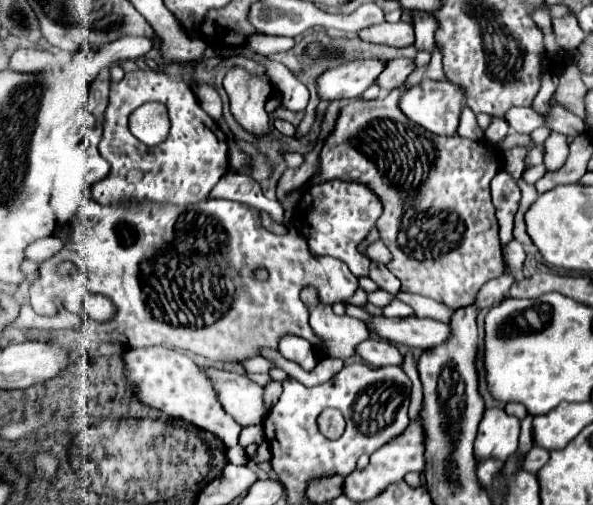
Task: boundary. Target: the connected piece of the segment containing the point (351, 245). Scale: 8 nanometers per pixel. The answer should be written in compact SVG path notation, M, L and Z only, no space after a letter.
M327 181L313 185L305 197L311 197L311 205L301 205L295 215L295 227L307 239L307 245L315 257L335 257L347 261L347 267L357 277L369 275L369 259L357 251L361 241L375 227L379 215L383 213L383 205L377 195L361 183L355 181Z

